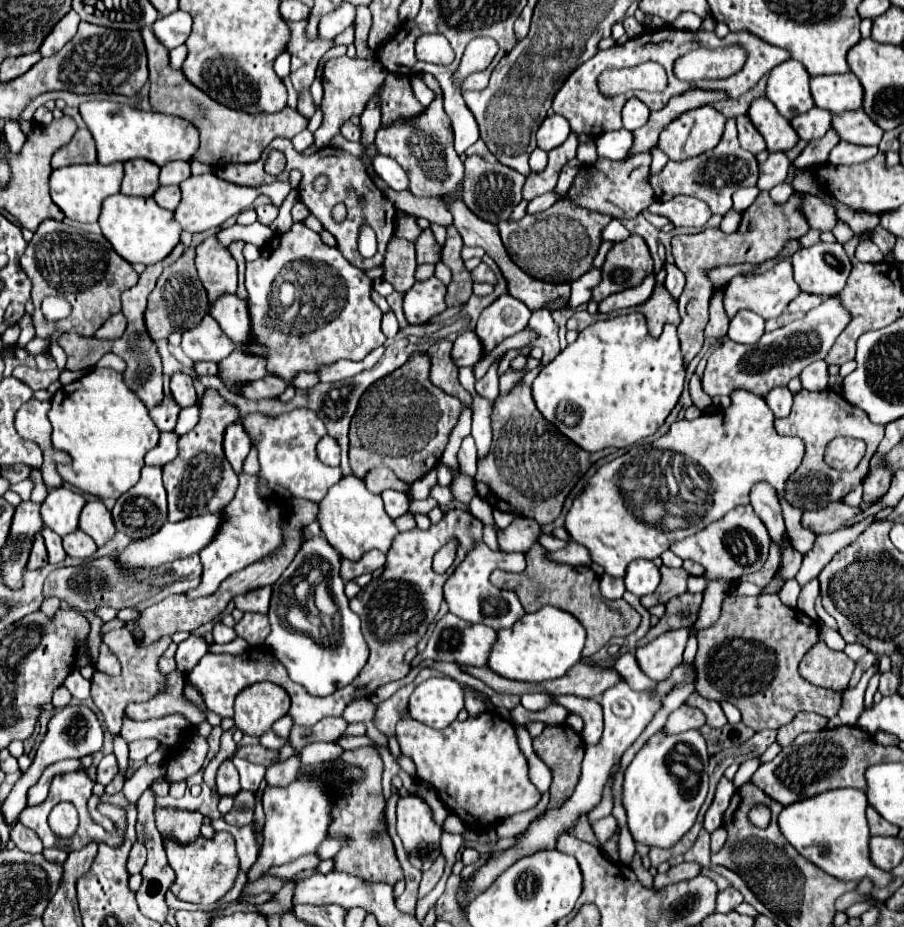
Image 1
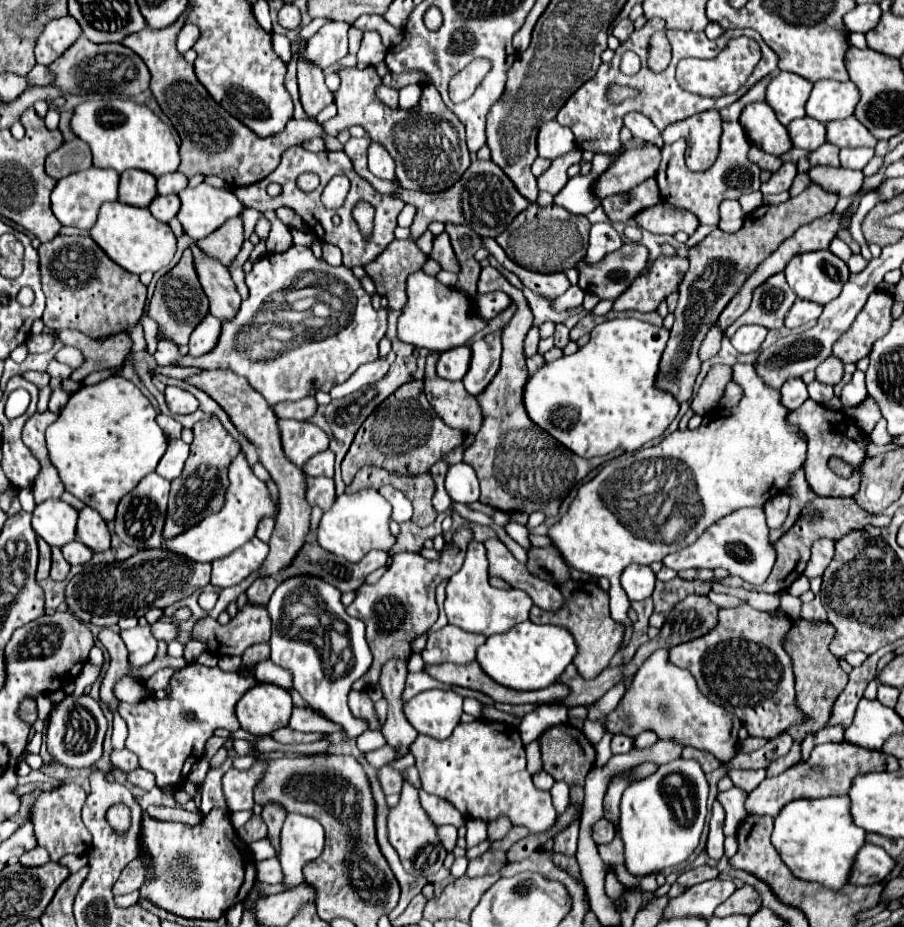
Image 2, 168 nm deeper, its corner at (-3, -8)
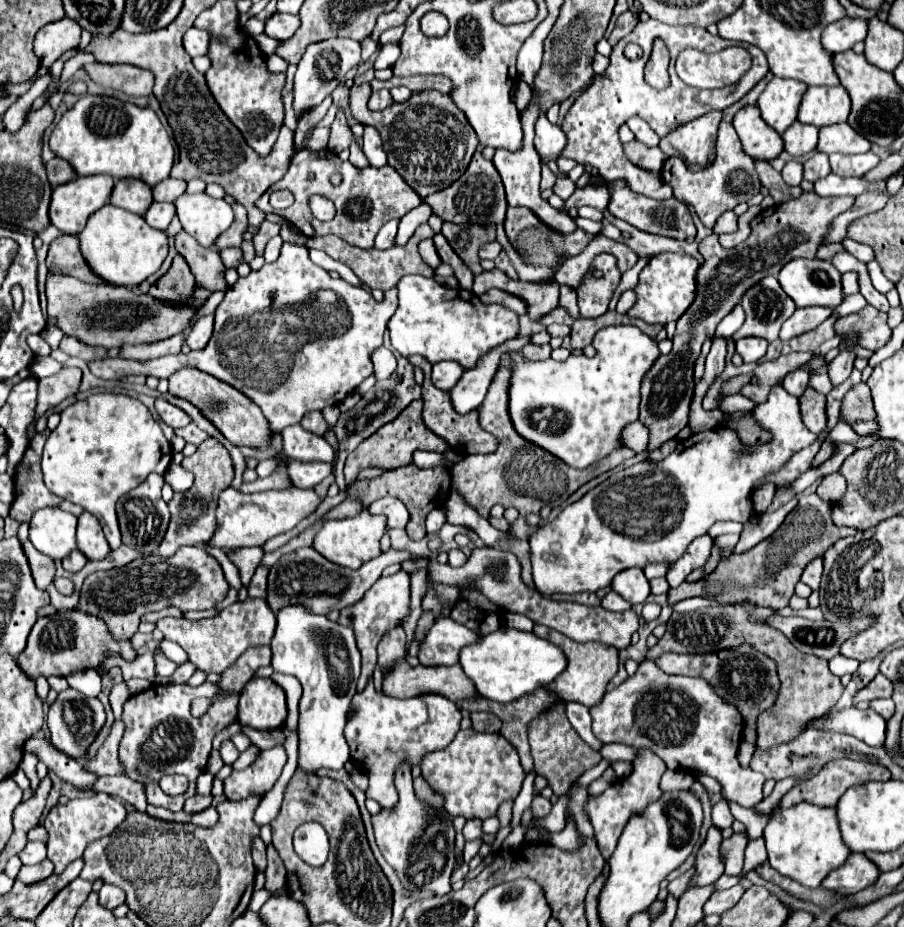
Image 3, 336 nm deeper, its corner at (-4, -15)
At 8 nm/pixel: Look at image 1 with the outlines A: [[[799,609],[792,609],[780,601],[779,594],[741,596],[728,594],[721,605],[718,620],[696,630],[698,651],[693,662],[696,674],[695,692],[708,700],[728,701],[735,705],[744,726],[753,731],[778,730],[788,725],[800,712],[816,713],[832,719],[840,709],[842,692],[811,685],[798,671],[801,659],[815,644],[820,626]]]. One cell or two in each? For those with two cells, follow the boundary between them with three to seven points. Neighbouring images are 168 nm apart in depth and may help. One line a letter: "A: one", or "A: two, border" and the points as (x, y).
A: one

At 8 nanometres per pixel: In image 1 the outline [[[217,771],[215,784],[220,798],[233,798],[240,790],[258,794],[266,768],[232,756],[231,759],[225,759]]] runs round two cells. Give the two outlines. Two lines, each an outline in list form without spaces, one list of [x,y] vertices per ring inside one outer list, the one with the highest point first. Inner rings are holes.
[[[232,756],[231,760],[239,771],[241,790],[258,794],[266,768],[263,765],[249,763],[238,756]]]
[[[225,759],[217,771],[215,784],[220,798],[236,797],[242,787],[240,785],[239,771],[236,769],[234,762],[231,759]]]

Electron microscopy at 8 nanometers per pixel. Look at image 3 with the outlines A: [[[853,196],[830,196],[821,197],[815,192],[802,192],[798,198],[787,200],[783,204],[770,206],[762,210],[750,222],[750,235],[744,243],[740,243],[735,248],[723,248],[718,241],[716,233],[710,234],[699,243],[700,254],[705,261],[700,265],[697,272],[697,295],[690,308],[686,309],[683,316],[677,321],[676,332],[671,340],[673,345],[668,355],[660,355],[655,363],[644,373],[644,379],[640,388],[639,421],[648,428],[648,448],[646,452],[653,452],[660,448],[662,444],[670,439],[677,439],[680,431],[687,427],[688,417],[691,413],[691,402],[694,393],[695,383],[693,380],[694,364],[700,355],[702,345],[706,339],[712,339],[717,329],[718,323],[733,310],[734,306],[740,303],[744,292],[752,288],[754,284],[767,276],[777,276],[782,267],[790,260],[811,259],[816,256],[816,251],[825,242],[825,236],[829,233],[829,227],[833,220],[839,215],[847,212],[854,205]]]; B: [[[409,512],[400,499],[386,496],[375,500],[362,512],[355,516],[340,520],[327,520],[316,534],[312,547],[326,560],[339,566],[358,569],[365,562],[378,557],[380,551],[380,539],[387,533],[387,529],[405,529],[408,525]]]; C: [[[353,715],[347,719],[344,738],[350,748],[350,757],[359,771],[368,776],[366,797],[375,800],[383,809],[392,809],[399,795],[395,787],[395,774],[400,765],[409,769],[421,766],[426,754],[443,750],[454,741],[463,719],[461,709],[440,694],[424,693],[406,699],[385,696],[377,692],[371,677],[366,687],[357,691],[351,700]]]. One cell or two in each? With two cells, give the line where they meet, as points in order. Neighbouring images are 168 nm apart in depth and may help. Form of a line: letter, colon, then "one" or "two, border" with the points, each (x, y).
A: one
B: two, border (366, 508), (370, 514), (381, 514), (386, 519), (387, 528)
C: one

